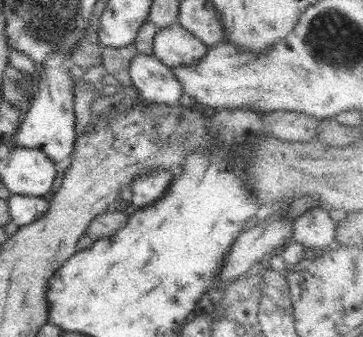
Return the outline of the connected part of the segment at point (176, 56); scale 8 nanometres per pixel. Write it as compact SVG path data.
M178 22L158 30L153 40L152 55L170 67L192 65L206 53L208 47Z

